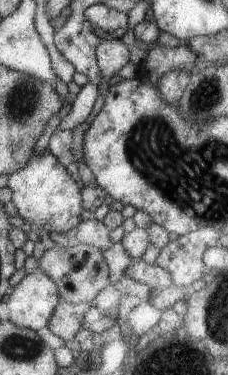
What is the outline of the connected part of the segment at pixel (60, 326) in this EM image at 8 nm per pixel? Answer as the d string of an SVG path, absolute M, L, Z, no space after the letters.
M59 303L51 313L46 328L64 342L70 341L82 328L83 315L90 306L91 303Z

